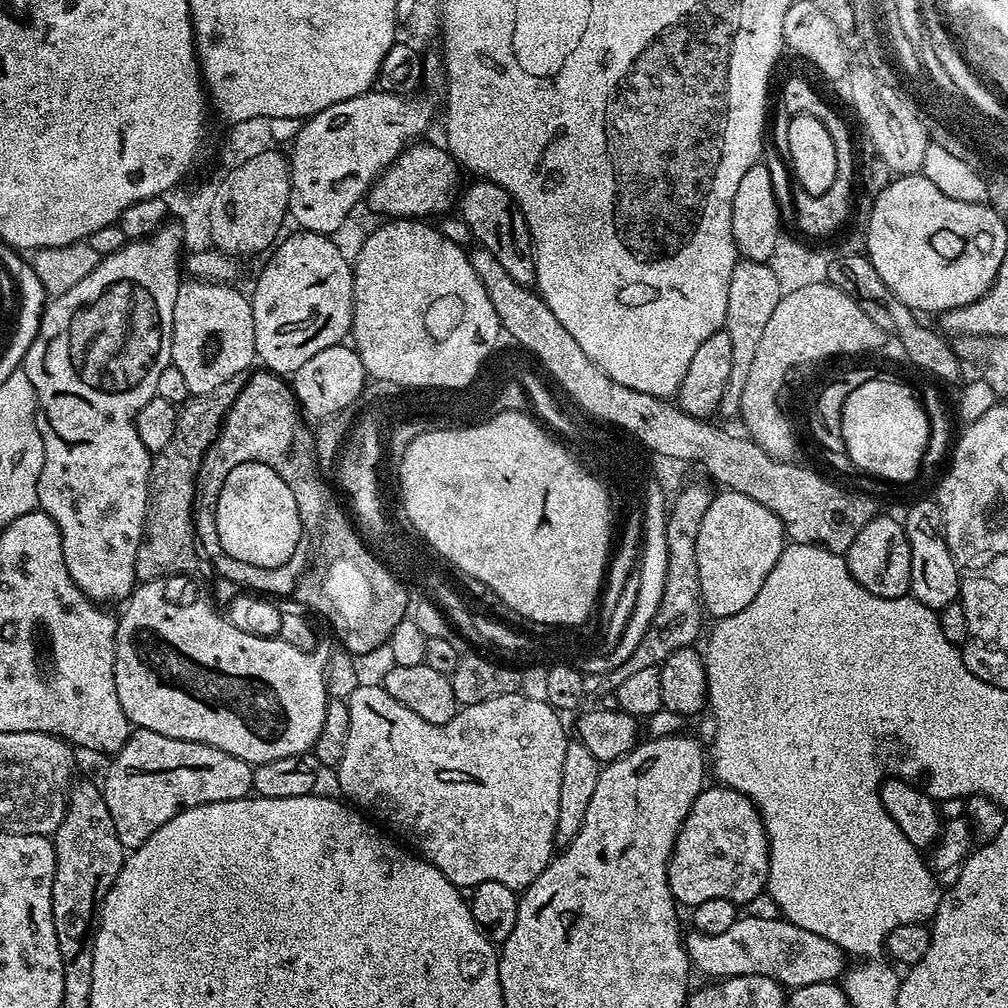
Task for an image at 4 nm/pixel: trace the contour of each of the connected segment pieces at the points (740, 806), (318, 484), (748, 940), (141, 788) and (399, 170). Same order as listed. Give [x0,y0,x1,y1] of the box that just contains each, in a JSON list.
[[668,787,768,906],[192,370,334,546],[686,915,846,989],[102,728,253,850],[366,142,461,218]]

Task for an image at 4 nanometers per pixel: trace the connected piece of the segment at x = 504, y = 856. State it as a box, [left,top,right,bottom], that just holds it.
[336,683,569,890]

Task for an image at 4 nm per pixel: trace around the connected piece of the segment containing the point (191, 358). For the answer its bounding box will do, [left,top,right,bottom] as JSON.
[172,278,257,396]

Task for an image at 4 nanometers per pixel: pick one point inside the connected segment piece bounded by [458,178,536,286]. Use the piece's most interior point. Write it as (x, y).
(491, 214)

